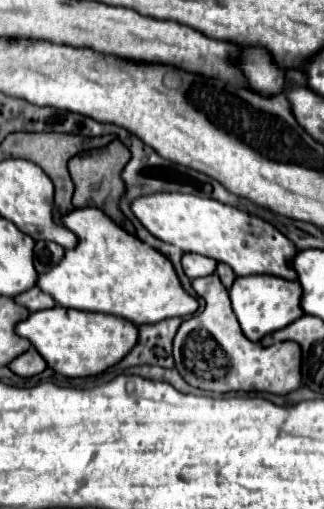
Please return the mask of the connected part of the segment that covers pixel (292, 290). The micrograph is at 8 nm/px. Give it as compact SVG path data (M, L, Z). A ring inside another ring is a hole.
M266 274L236 278L230 288L232 310L240 322L244 336L252 342L258 342L262 336L272 334L272 332L288 326L296 318L300 318L304 314L300 308L300 296L302 296L302 288L298 282L284 280L278 276L266 276Z

